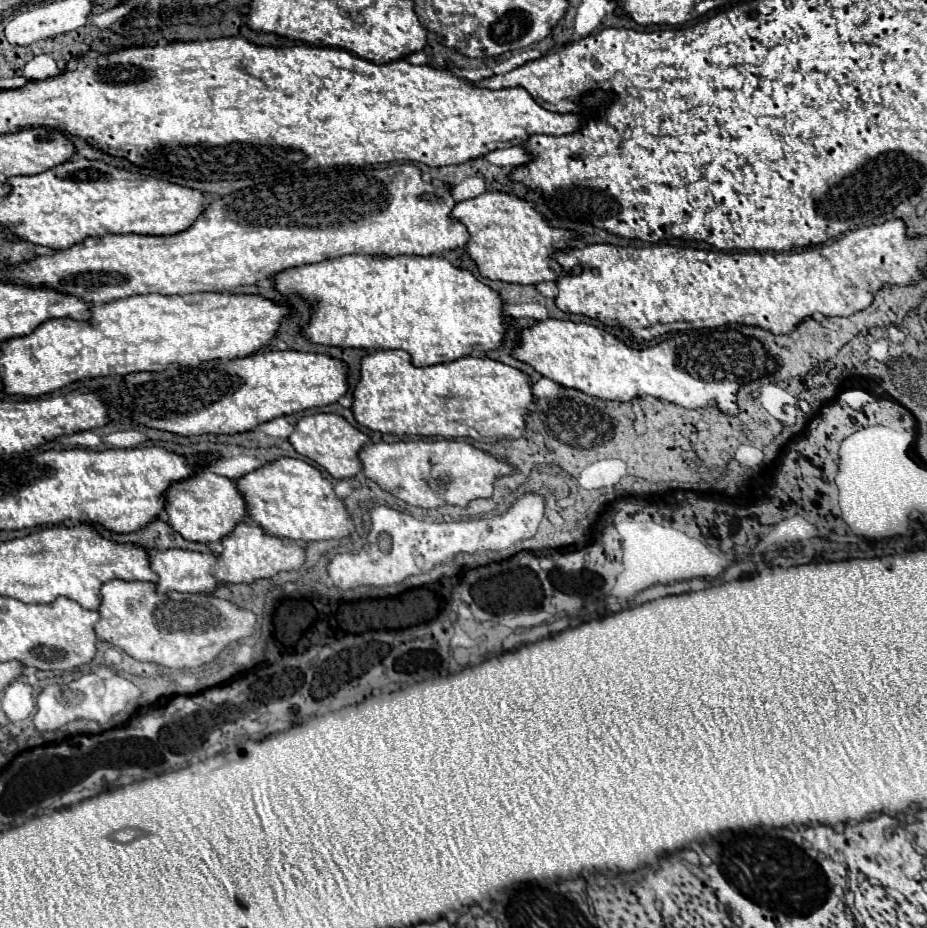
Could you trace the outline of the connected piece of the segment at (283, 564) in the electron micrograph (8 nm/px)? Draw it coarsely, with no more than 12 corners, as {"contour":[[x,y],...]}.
{"contour":[[254,522],[222,540],[214,574],[250,584],[298,570],[304,546]]}

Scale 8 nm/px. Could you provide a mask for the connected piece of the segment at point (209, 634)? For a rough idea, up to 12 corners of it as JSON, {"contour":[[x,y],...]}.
{"contour":[[102,586],[100,640],[166,668],[210,664],[256,614],[212,594]]}

